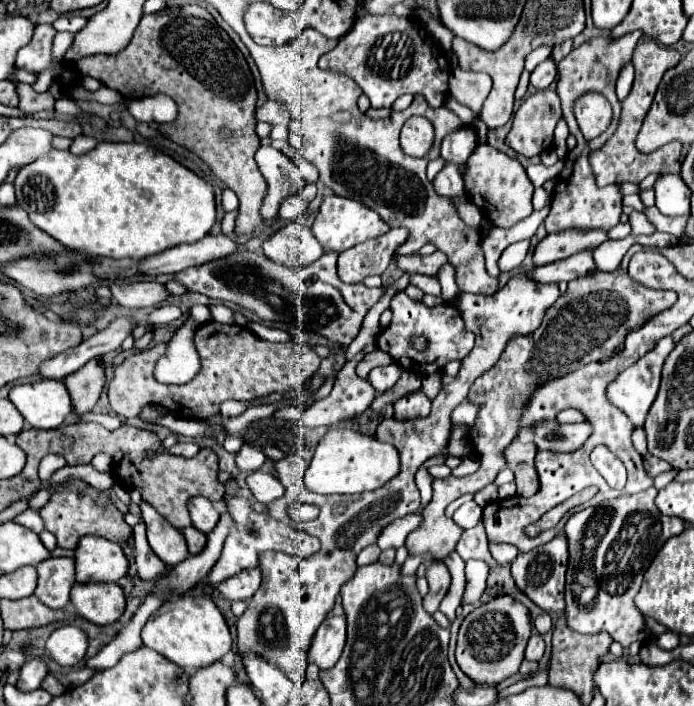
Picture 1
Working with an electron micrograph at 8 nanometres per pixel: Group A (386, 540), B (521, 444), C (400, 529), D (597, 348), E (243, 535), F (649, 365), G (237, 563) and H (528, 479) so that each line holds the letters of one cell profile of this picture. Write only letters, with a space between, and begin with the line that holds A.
A C
B H
D
E G
F

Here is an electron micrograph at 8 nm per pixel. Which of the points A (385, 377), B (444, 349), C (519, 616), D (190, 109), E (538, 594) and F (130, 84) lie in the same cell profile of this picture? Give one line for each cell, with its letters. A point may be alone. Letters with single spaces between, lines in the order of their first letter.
A
B
C
D F
E

